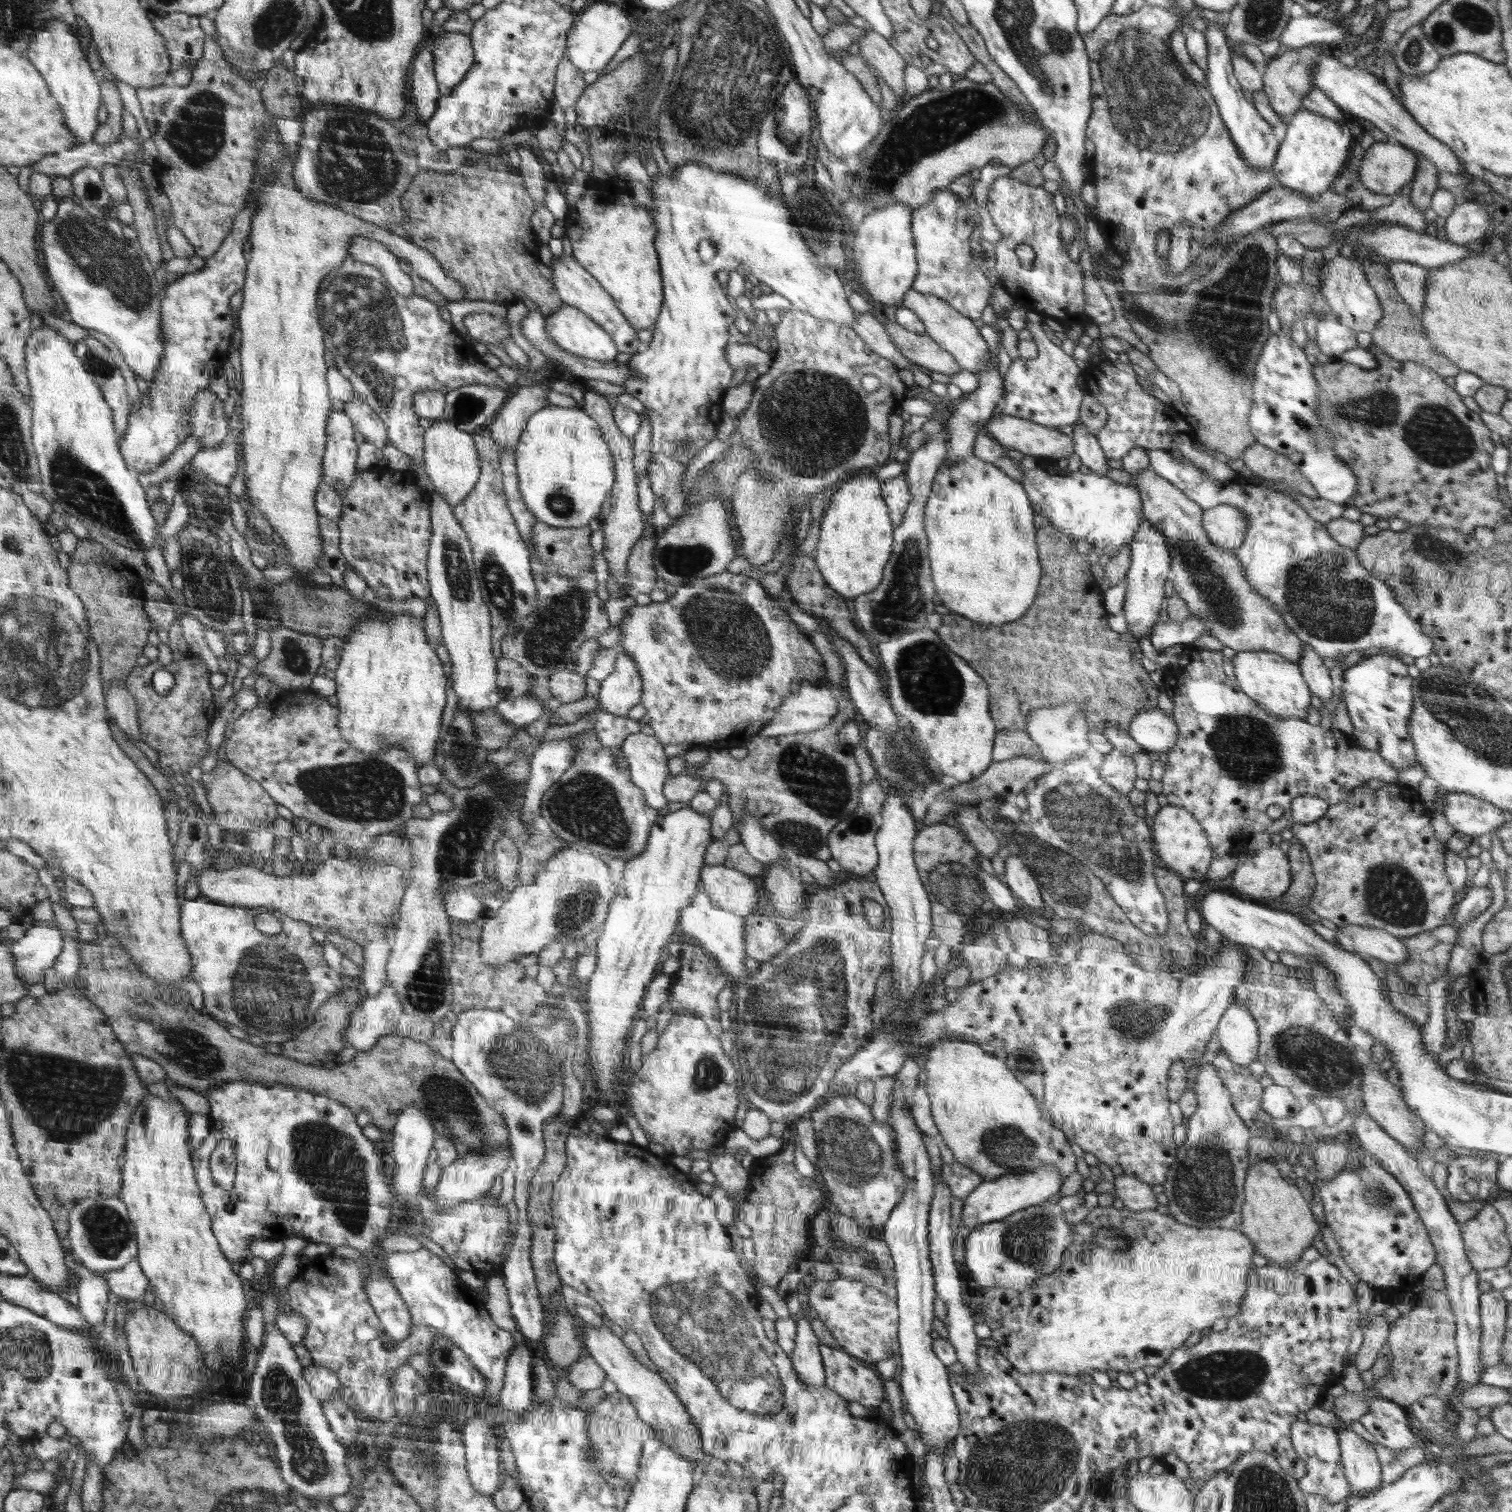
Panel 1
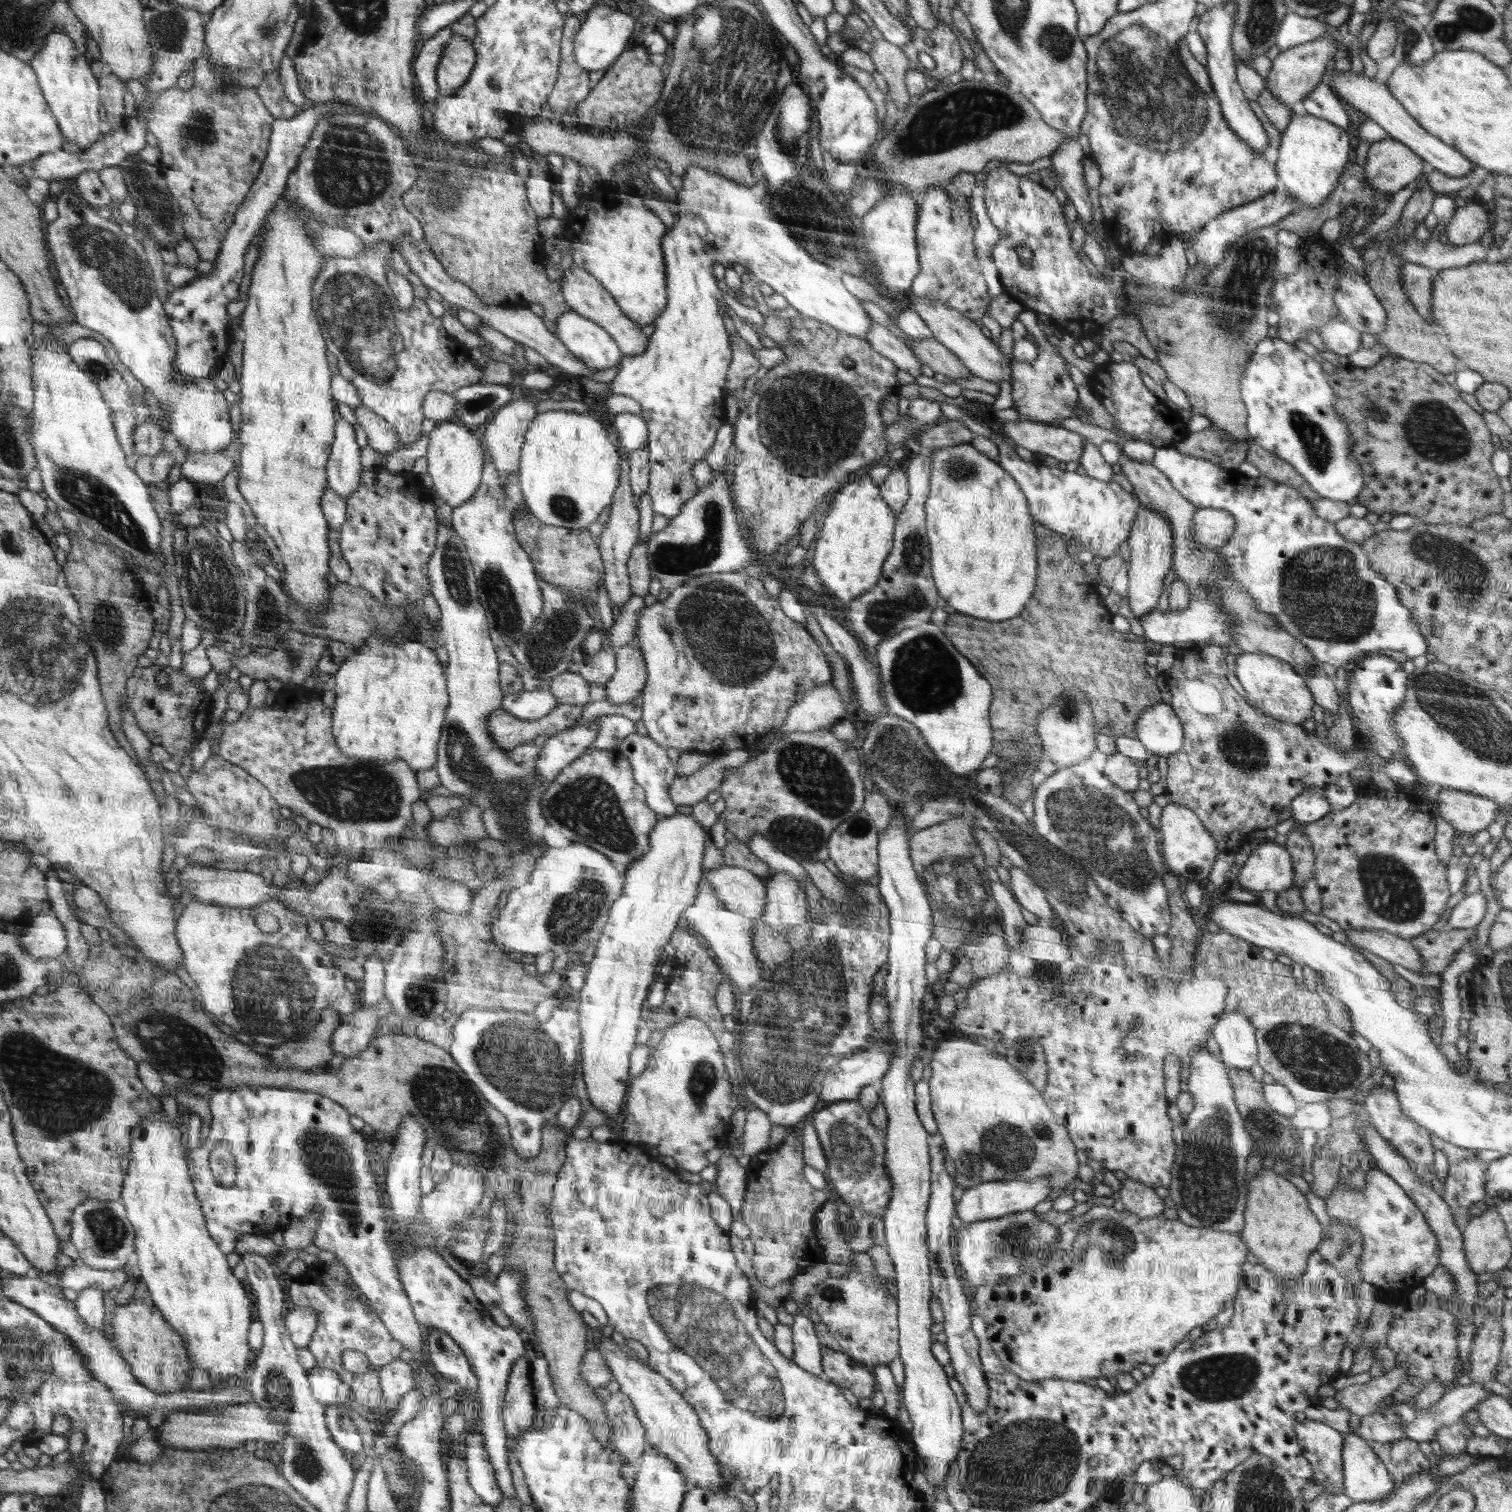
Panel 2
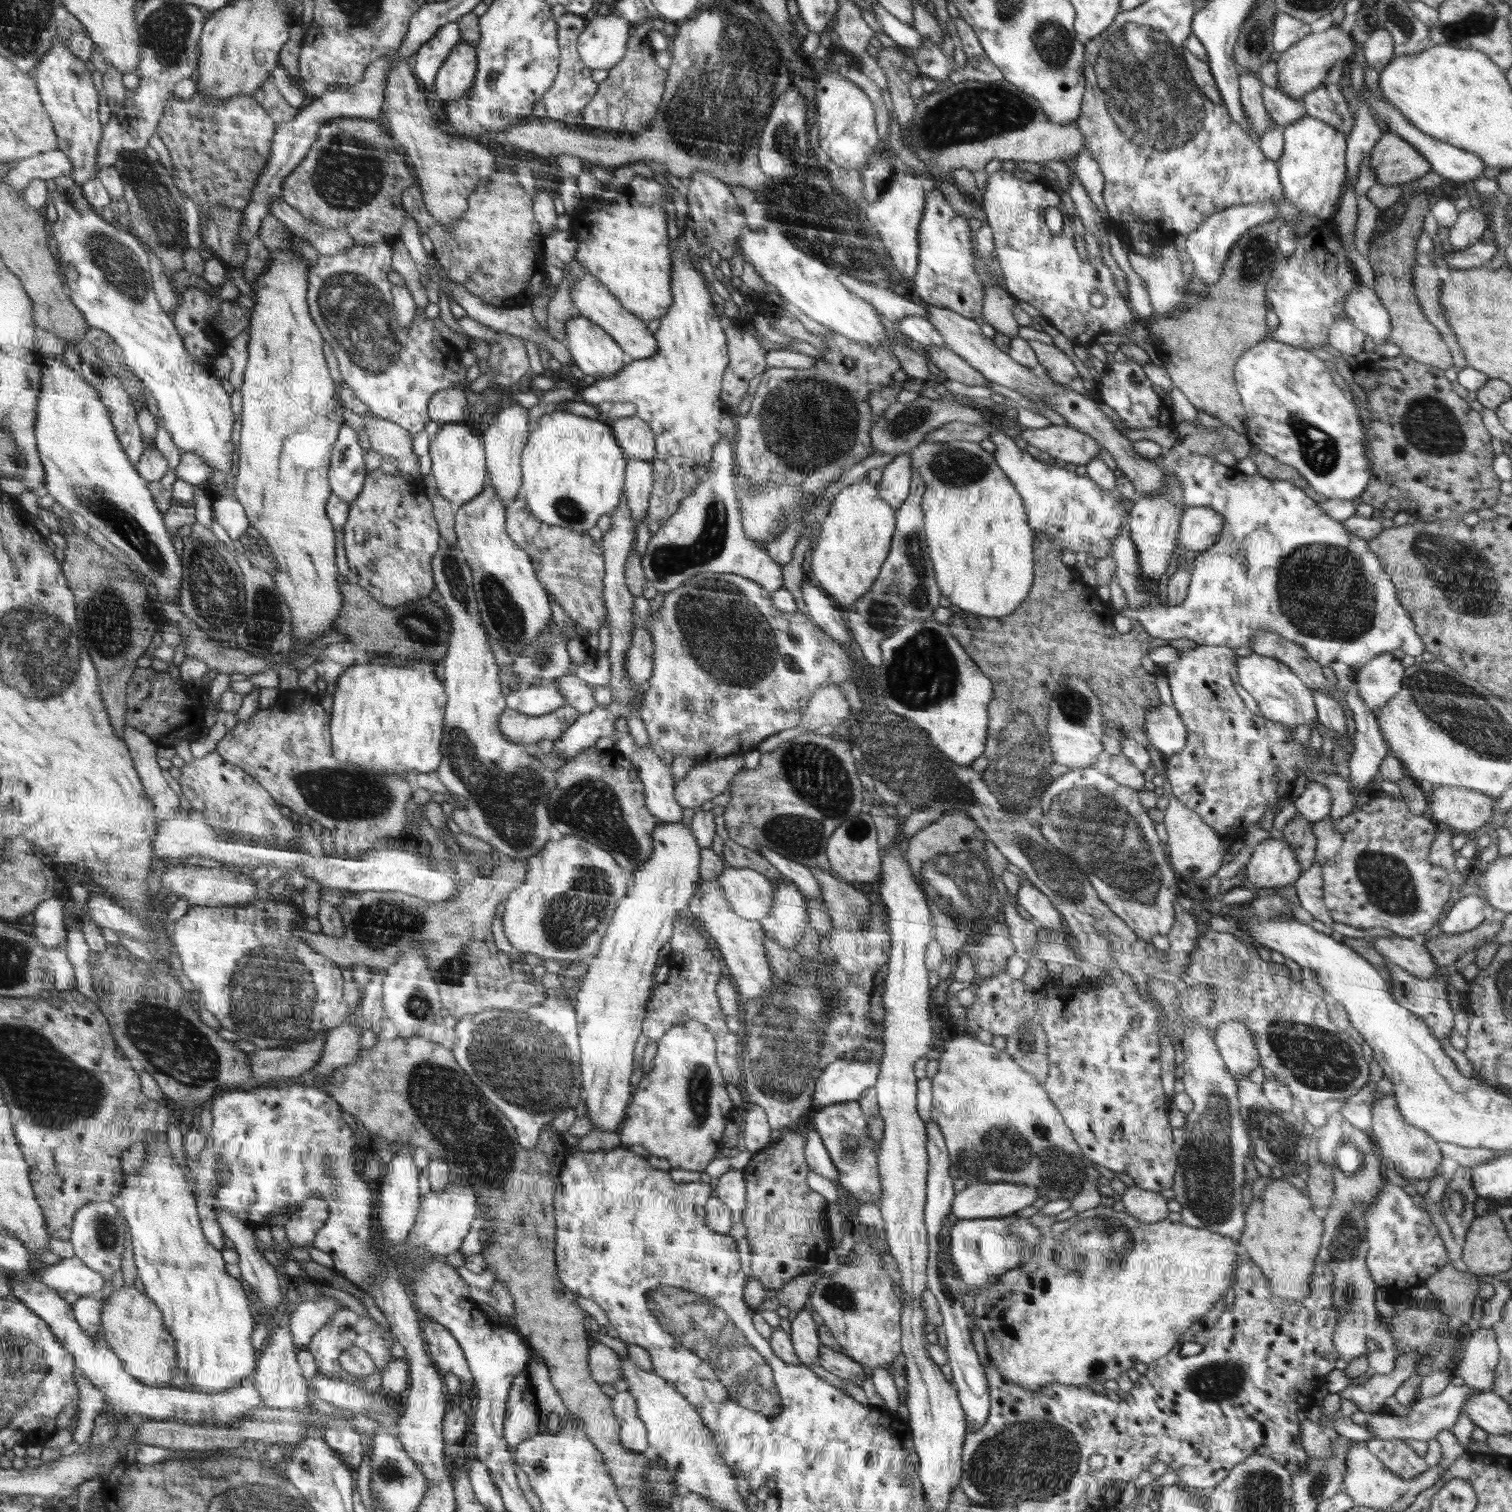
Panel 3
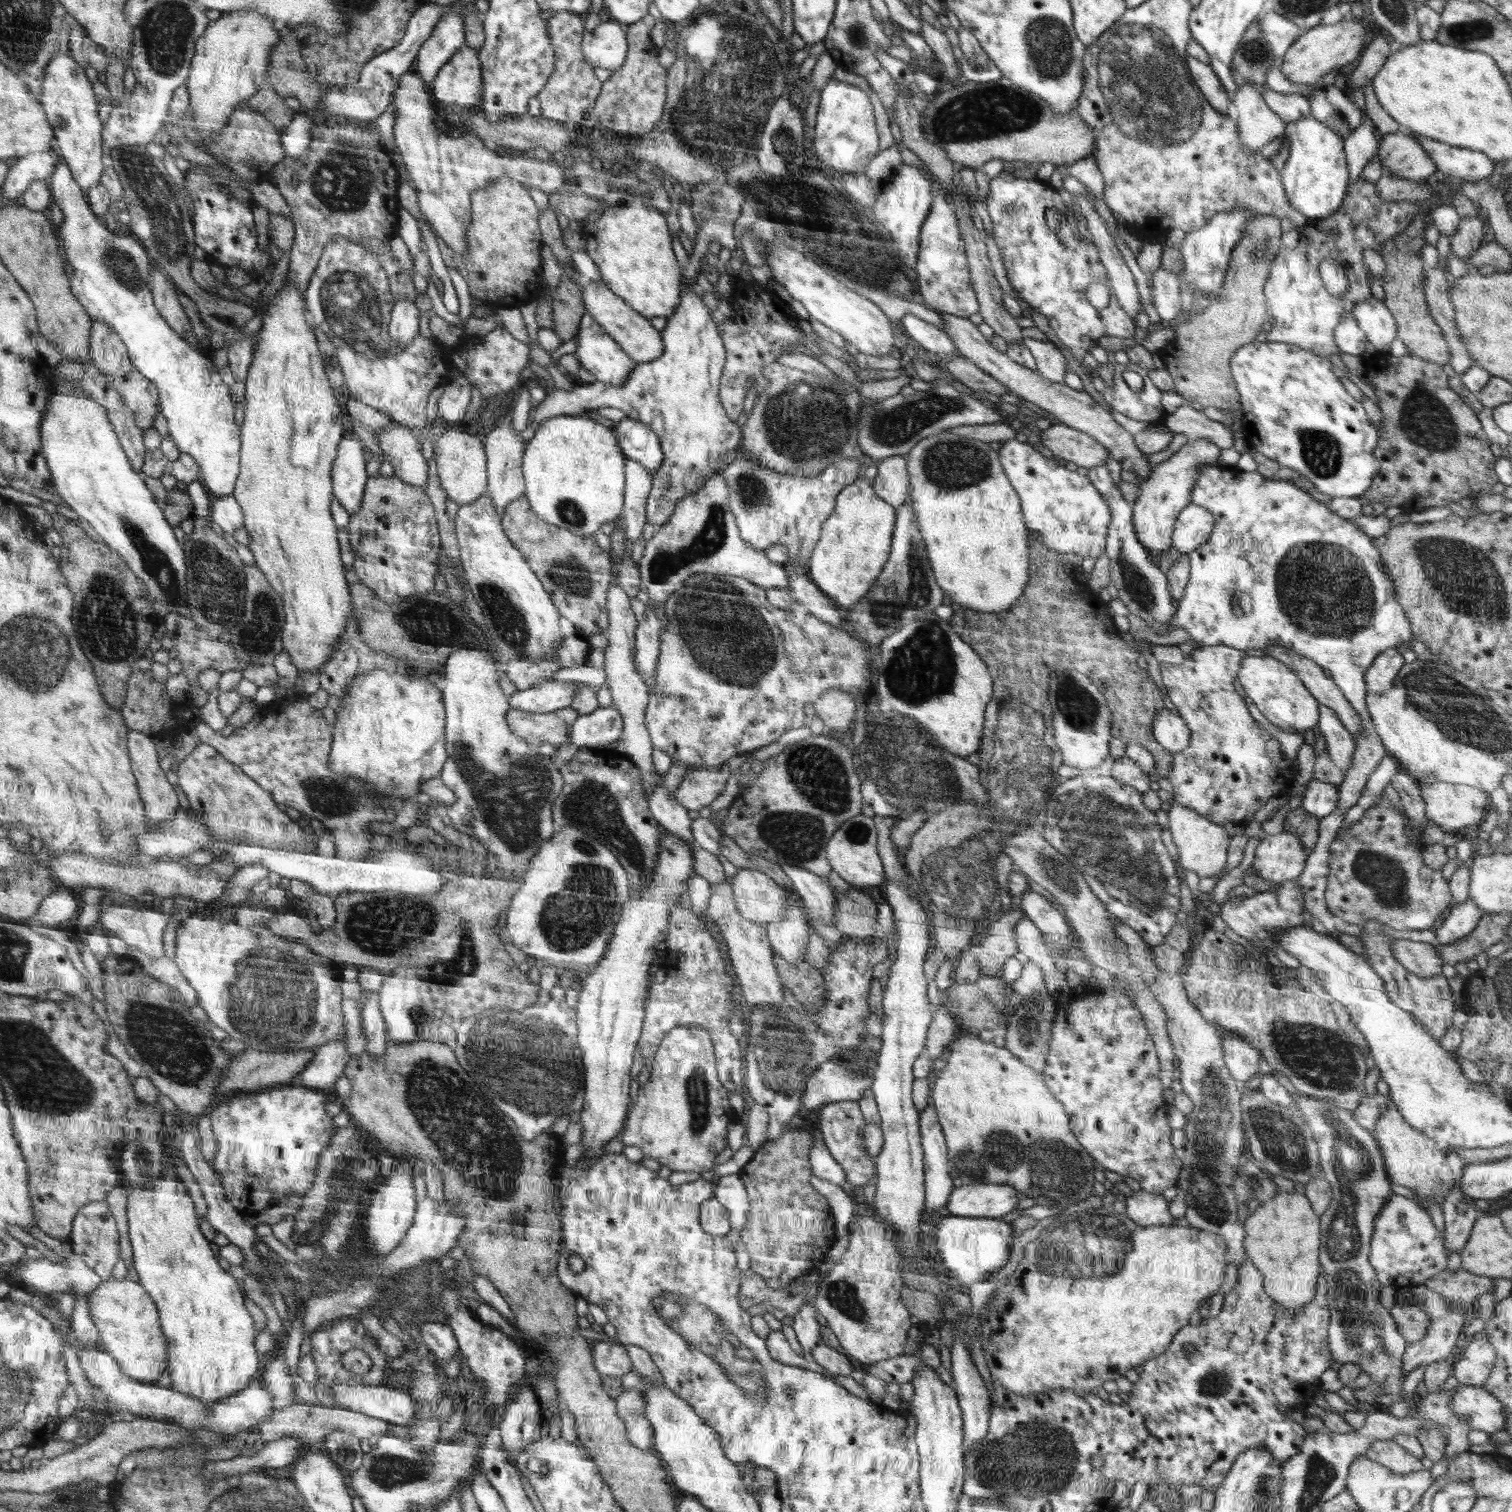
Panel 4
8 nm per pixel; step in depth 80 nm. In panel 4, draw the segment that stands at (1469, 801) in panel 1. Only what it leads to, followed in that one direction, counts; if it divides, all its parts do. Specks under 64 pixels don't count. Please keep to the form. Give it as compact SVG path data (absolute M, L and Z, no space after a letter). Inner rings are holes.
M1421 780L1419 786L1425 804L1426 816L1444 831L1465 830L1467 827L1473 829L1475 825L1479 827L1484 820L1490 798L1489 794L1483 790L1470 785L1450 784L1440 781L1428 784Z

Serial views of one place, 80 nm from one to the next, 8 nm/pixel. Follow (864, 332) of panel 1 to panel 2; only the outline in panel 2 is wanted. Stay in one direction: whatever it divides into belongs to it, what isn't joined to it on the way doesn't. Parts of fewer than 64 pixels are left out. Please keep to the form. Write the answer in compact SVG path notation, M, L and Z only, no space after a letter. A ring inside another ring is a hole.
M873 322L873 328L869 330L868 337L865 339L874 350L878 351L878 354L892 359L898 367L902 367L902 370L909 372L915 378L926 372L925 367L914 356L905 341L879 323Z

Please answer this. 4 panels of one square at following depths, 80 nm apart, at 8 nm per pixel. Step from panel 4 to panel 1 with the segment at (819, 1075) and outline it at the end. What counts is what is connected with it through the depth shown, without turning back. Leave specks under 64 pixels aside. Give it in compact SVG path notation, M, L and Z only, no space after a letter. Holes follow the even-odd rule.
M1082 934L1080 940L1073 940L1078 950L1076 960L1069 962L1068 966L1061 967L1056 964L1056 960L1048 961L1046 963L1033 963L1029 962L1028 966L1018 968L1016 966L1010 967L1006 965L1000 973L986 978L984 980L971 982L968 986L959 990L958 997L954 1002L951 1002L943 1009L935 1010L929 1015L918 1019L914 1022L904 1034L885 1034L879 1032L874 1036L874 1040L870 1042L869 1046L864 1046L862 1050L858 1050L852 1057L843 1062L841 1068L835 1073L833 1080L831 1080L831 1089L828 1095L854 1095L857 1092L857 1084L864 1079L877 1081L879 1078L895 1075L905 1064L906 1060L912 1059L918 1052L928 1052L934 1044L943 1040L944 1036L960 1039L960 1041L974 1042L978 1045L988 1044L992 1048L1005 1050L1007 1053L1012 1053L1018 1050L1031 1050L1038 1057L1040 1064L1043 1066L1043 1106L1048 1110L1051 1118L1053 1119L1054 1126L1067 1136L1072 1142L1076 1142L1084 1152L1094 1154L1099 1162L1105 1162L1109 1167L1120 1164L1123 1168L1124 1174L1134 1176L1148 1185L1163 1185L1166 1182L1166 1174L1170 1165L1176 1160L1177 1144L1173 1139L1174 1123L1169 1113L1169 1104L1171 1100L1168 1096L1168 1073L1169 1068L1173 1062L1183 1061L1184 1058L1192 1058L1197 1060L1201 1058L1206 1052L1207 1044L1214 1040L1215 1031L1221 1016L1227 1009L1228 1003L1232 1000L1234 989L1243 982L1246 974L1246 959L1248 956L1230 945L1230 948L1224 948L1224 952L1217 956L1218 964L1212 968L1205 968L1204 970L1194 970L1190 976L1181 976L1172 974L1166 971L1146 972L1142 970L1138 964L1126 955L1126 950L1123 949L1122 942L1115 941L1114 938L1103 937L1102 934Z

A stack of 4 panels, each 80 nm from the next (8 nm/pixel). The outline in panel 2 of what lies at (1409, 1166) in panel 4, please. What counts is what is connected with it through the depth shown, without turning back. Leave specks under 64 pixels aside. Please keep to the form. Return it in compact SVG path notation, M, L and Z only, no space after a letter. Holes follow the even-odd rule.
M1378 1083L1365 1097L1364 1106L1370 1126L1374 1127L1396 1149L1396 1152L1399 1152L1421 1174L1432 1170L1434 1152L1436 1151L1431 1143L1432 1134L1402 1112L1394 1088Z

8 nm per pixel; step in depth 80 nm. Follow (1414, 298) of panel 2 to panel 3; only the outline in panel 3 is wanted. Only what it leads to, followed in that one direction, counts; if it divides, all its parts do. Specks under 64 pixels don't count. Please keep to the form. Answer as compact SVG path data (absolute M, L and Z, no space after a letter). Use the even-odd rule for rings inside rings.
M1434 264L1418 265L1412 271L1413 289L1418 299L1421 311L1424 316L1440 331L1442 338L1449 346L1449 351L1453 356L1453 366L1464 368L1467 362L1462 349L1458 346L1455 334L1448 324L1446 315L1439 301L1441 289L1438 269Z

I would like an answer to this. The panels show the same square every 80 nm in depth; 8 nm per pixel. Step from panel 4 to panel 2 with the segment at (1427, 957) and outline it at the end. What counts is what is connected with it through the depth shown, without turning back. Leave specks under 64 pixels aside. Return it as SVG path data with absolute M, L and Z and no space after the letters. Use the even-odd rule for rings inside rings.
M1347 929L1344 934L1353 946L1366 949L1393 966L1400 965L1400 970L1407 975L1415 975L1424 968L1422 957L1408 939L1382 930Z

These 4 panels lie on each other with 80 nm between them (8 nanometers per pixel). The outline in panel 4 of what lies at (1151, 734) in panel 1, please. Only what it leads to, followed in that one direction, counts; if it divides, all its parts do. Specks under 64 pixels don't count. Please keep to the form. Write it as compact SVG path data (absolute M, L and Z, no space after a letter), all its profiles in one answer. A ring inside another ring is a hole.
M1166 707L1154 717L1152 734L1160 746L1174 754L1184 750L1191 737L1190 729L1179 713Z

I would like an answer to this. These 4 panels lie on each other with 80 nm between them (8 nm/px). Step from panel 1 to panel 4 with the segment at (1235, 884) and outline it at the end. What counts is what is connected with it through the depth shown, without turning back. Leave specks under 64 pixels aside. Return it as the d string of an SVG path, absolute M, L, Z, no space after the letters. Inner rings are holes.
M1283 830L1276 835L1266 835L1255 848L1251 863L1256 874L1278 886L1287 880L1294 880L1304 870L1308 861L1301 840Z

